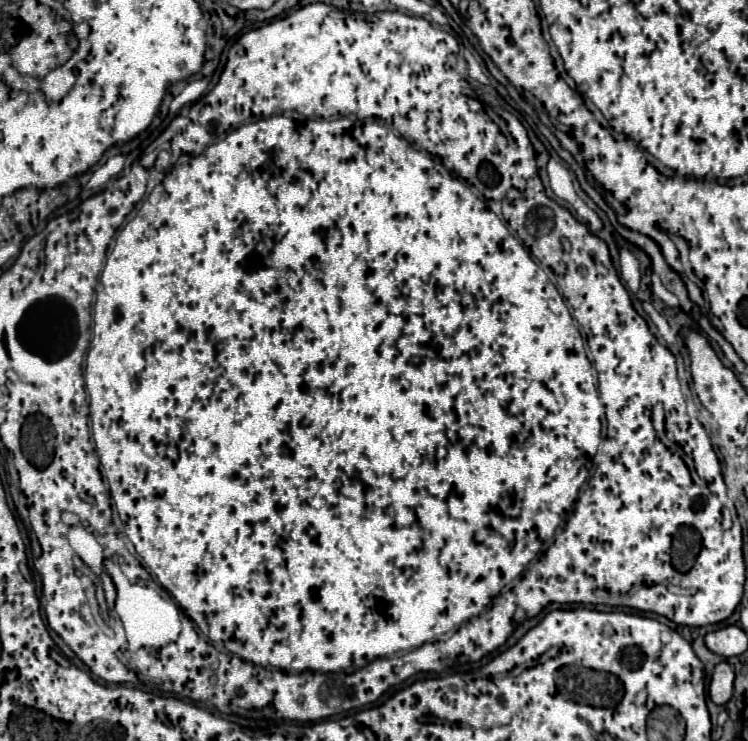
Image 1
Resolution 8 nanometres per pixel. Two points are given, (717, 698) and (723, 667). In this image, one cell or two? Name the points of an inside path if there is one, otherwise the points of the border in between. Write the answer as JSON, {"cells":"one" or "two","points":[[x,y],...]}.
{"cells":"one","points":[[725,682]]}

